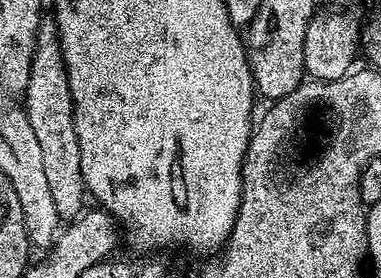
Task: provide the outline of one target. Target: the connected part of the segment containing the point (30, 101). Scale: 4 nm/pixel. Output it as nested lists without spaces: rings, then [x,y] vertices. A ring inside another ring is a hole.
[[[41,19],[38,26],[30,78],[22,93],[22,103],[42,153],[42,167],[46,183],[50,185],[50,195],[54,197],[54,210],[61,221],[71,222],[85,211],[86,189],[82,178],[82,150],[78,150],[78,130],[74,126],[74,102],[55,19]]]

